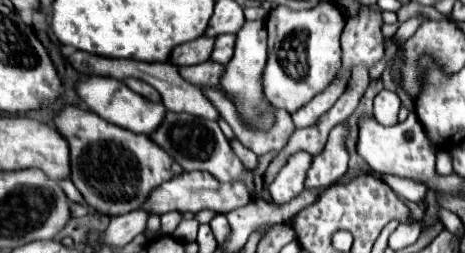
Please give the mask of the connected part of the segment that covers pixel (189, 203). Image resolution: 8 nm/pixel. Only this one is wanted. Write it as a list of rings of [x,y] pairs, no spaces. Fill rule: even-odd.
[[[181,172],[181,176],[175,176],[173,180],[161,184],[161,188],[155,188],[151,192],[149,200],[143,204],[143,208],[153,214],[165,214],[171,210],[199,212],[205,208],[227,214],[249,202],[251,202],[251,196],[249,196],[249,190],[245,188],[245,184],[221,184],[215,176],[209,176],[209,172]]]

